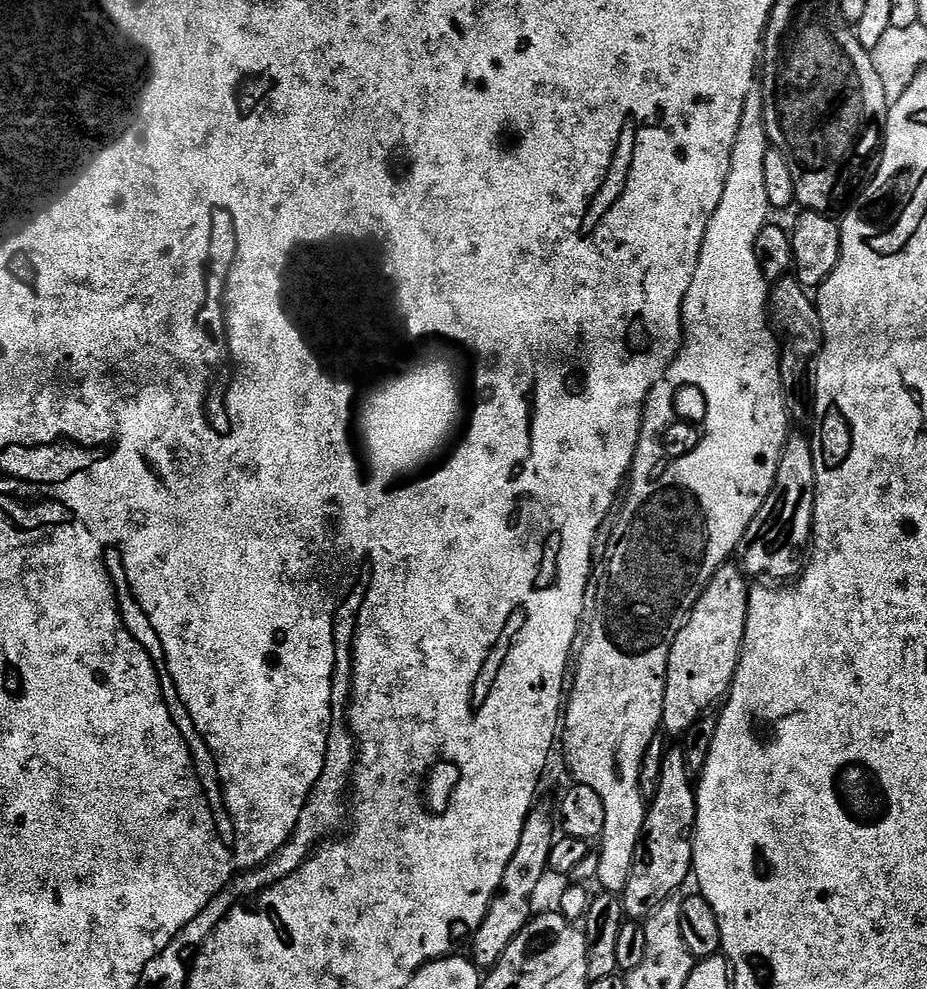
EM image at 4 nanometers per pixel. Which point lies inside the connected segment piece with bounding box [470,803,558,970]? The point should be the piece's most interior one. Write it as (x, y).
(510, 912)

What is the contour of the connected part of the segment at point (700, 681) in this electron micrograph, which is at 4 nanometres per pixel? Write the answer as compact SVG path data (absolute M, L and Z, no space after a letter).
M725 563L712 575L712 581L706 586L702 598L698 598L686 626L672 643L662 725L663 731L672 736L691 733L702 717L711 713L708 711L728 691L733 691L736 674L740 671L740 656L744 652L750 591L750 584L744 581L745 573L734 565Z

